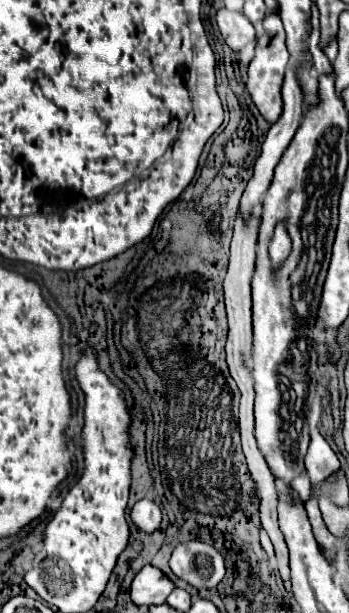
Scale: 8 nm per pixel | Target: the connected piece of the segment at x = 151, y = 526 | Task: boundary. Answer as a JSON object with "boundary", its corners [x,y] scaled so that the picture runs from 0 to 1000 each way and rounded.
{"boundary":[[[410,812],[410,816],[398,816],[398,819],[381,825],[381,832],[375,832],[375,848],[381,848],[381,855],[398,861],[404,871],[433,871],[433,868],[444,868],[444,865],[456,861],[456,855],[461,855],[461,832],[456,832],[456,825],[450,825],[438,816]]]}

